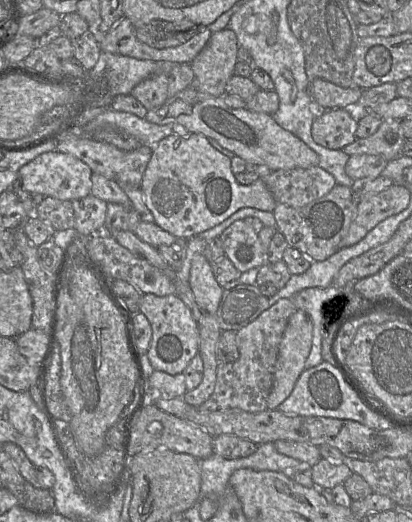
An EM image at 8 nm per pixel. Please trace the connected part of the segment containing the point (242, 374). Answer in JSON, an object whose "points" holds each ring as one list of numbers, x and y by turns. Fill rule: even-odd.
{"points":[[288,298,280,299,269,309,263,311,254,321,236,332,239,358,234,362,219,362,215,389,207,401,194,407,183,398,157,399,153,404,170,414,185,419,185,414,192,409,223,411,238,408,247,412,261,412,267,409,267,399,274,383,275,366,279,347,289,318,297,310]]}

